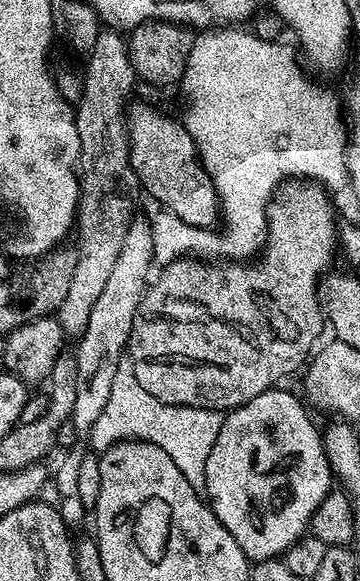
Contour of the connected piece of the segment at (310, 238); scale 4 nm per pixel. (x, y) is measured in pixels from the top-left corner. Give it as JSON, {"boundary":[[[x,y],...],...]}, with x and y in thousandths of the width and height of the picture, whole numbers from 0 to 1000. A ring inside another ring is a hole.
{"boundary":[[[806,308],[775,317],[761,337],[750,341],[750,353],[739,358],[739,418],[714,446],[692,453],[606,453],[617,456],[569,456],[561,451],[569,448],[561,446],[483,446],[494,449],[478,451],[442,477],[436,472],[425,478],[422,489],[408,496],[400,515],[378,535],[356,596],[356,614],[372,623],[378,652],[389,666],[411,673],[411,680],[425,680],[431,687],[444,687],[450,694],[469,697],[636,707],[661,704],[678,694],[711,687],[711,680],[764,668],[781,657],[772,656],[781,649],[822,640],[828,633],[831,640],[842,633],[844,623],[886,592],[883,578],[894,573],[894,559],[900,566],[900,525],[889,516],[889,485],[908,465],[925,458],[917,454],[928,449],[928,429],[933,435],[944,422],[944,394],[936,386],[928,389],[928,353],[917,348],[914,336],[883,318],[892,317],[872,308]]]}

